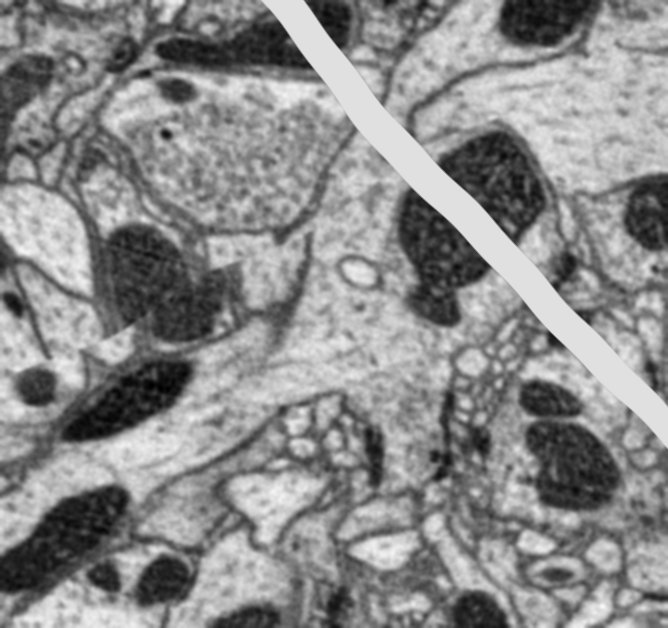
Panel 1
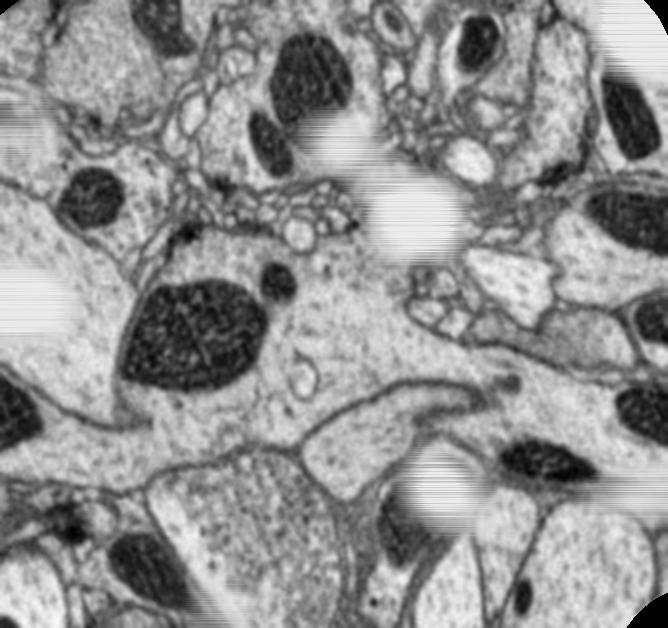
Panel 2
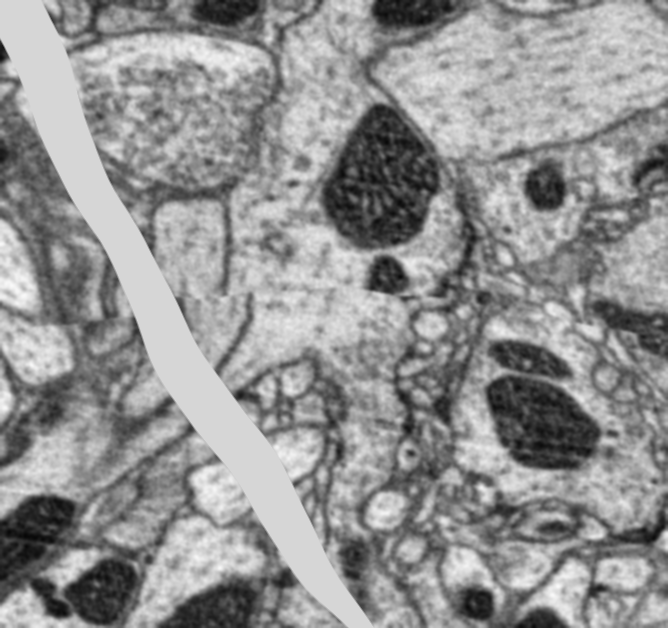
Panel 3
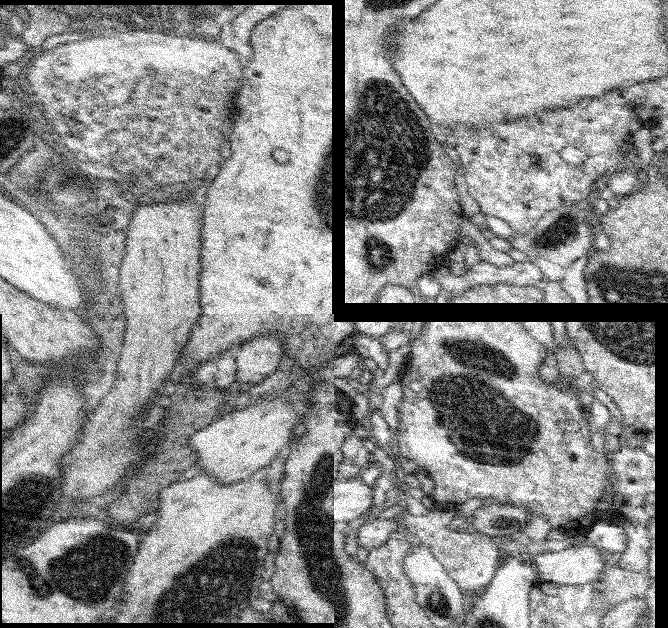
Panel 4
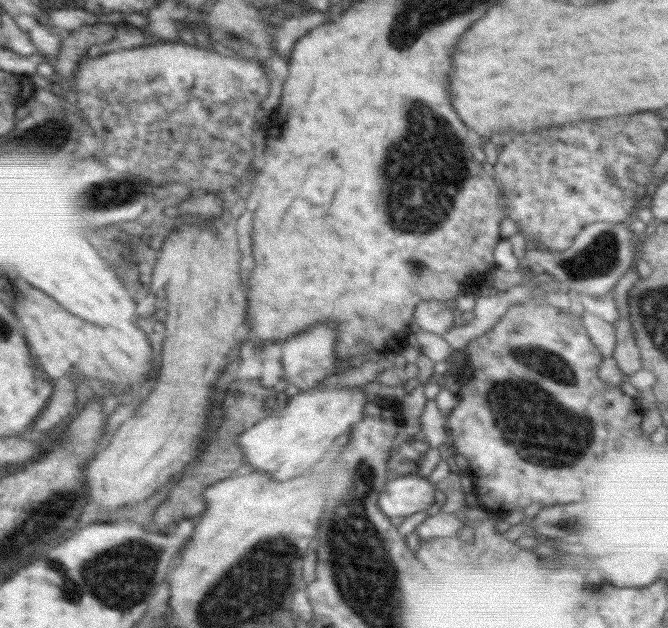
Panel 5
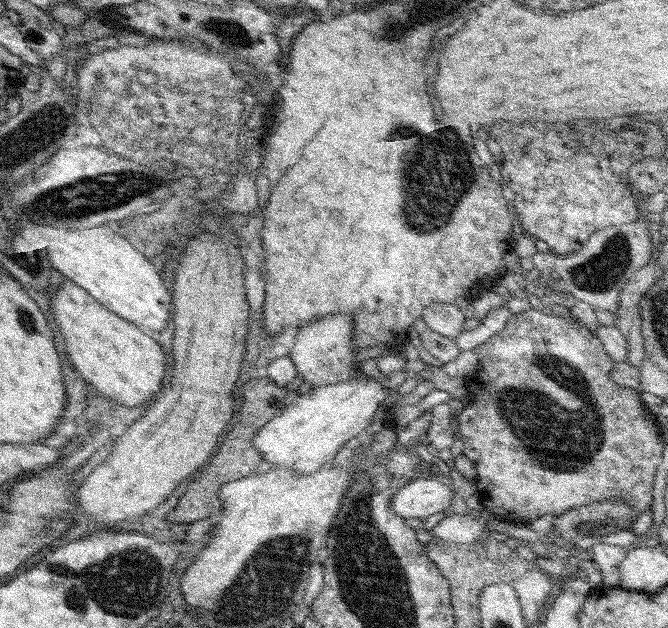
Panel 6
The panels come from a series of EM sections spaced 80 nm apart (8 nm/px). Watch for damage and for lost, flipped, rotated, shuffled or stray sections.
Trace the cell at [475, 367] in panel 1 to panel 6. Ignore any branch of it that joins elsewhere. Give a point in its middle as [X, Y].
[444, 318]

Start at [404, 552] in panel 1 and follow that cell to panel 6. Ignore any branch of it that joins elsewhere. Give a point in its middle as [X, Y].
[422, 497]

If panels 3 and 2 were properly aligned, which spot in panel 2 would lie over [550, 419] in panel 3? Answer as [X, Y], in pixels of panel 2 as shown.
[301, 82]

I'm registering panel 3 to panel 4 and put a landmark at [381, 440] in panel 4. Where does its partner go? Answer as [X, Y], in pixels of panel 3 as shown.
[434, 445]

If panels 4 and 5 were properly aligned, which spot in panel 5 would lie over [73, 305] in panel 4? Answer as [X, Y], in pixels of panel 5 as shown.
[103, 316]

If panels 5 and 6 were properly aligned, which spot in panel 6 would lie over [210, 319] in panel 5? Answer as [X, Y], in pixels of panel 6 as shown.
[217, 324]

